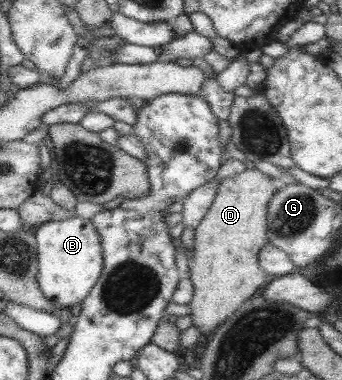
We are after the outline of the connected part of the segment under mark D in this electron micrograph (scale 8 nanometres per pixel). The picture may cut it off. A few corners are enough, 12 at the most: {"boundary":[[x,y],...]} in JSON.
{"boundary":[[272,177],[219,181],[193,229],[187,306],[211,333],[258,287]]}

